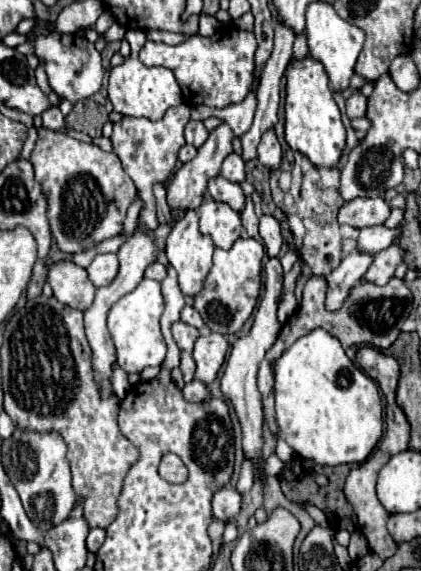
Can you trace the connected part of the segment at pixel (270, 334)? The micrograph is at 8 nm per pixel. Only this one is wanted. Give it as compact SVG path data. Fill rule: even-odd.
M269 258L269 262L265 264L265 296L255 312L255 322L253 328L247 336L239 338L233 348L231 348L231 356L227 360L223 378L221 378L221 390L223 394L233 402L233 408L239 416L241 428L243 428L243 452L245 458L253 462L253 468L263 484L265 490L265 472L263 472L263 458L261 458L261 448L263 448L263 402L261 402L261 392L257 388L257 368L259 362L263 360L265 352L273 346L273 342L277 340L277 334L281 330L281 324L277 320L277 308L281 302L281 292L283 290L283 268L279 264L277 258Z

